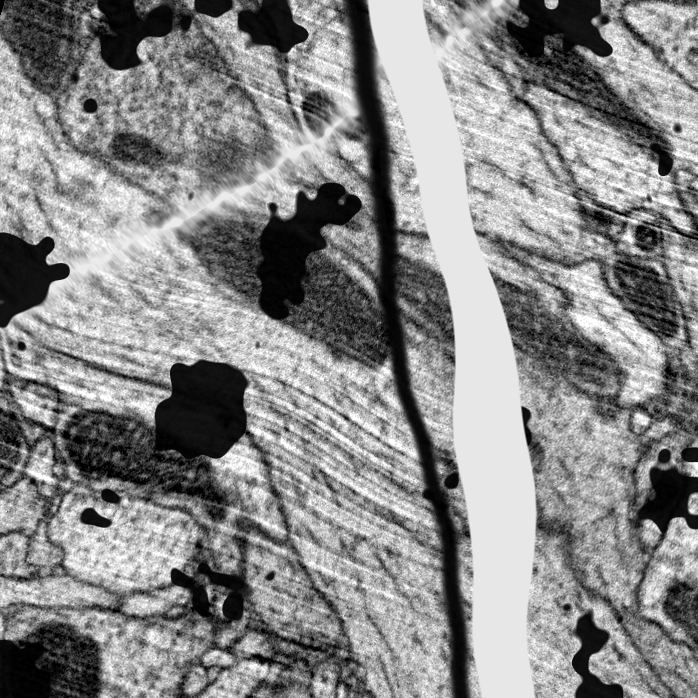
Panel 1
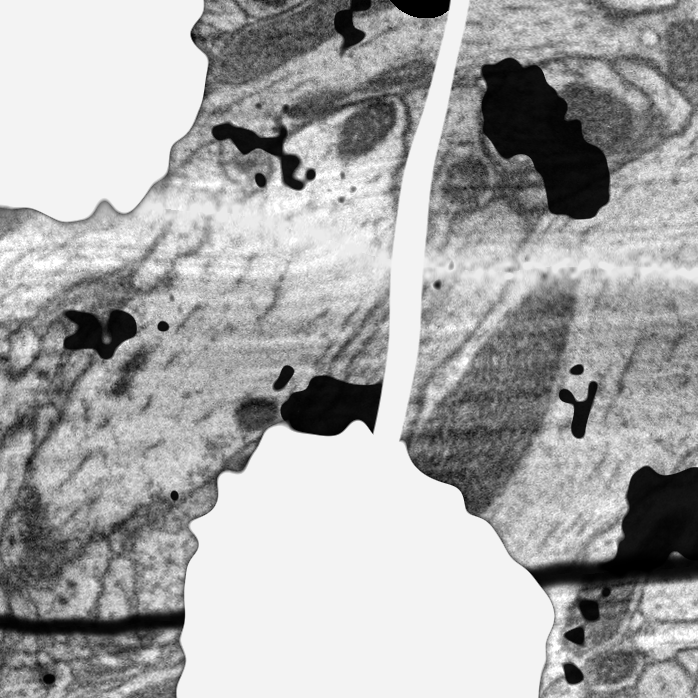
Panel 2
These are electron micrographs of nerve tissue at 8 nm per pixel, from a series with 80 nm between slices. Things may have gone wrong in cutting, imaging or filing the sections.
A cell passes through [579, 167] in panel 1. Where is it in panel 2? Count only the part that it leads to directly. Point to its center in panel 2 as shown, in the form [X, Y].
[206, 181]

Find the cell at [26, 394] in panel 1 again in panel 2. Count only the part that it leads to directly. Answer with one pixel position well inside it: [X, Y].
[572, 689]

